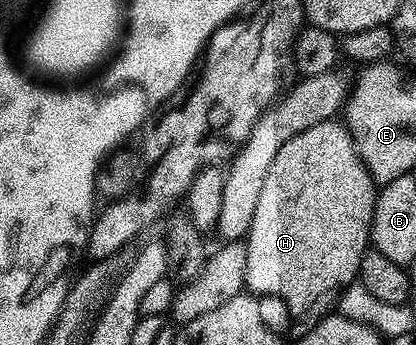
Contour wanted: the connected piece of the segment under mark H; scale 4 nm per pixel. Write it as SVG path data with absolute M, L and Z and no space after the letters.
M331 121L312 125L312 129L304 129L304 133L296 133L292 141L276 153L276 161L272 161L272 169L268 169L268 177L264 177L264 189L260 189L260 201L256 201L256 217L252 217L250 230L244 236L248 249L248 269L246 270L245 290L255 296L275 295L284 306L290 310L294 323L298 329L309 329L316 326L320 320L335 310L338 295L348 284L358 279L358 266L366 256L370 243L370 222L374 219L374 201L376 198L376 184L368 169L362 164L358 150L354 147L354 138L341 122Z

